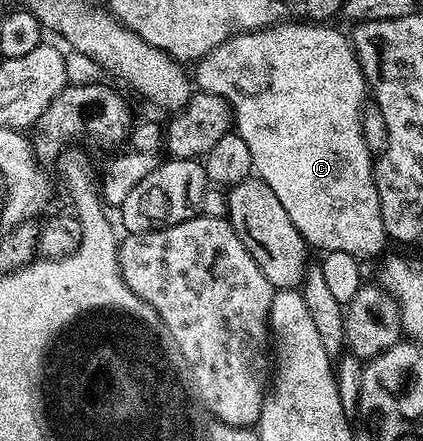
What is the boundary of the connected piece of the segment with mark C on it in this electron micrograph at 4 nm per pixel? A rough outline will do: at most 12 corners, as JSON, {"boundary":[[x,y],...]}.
{"boundary":[[328,23],[195,62],[313,250],[386,234],[370,93]]}

